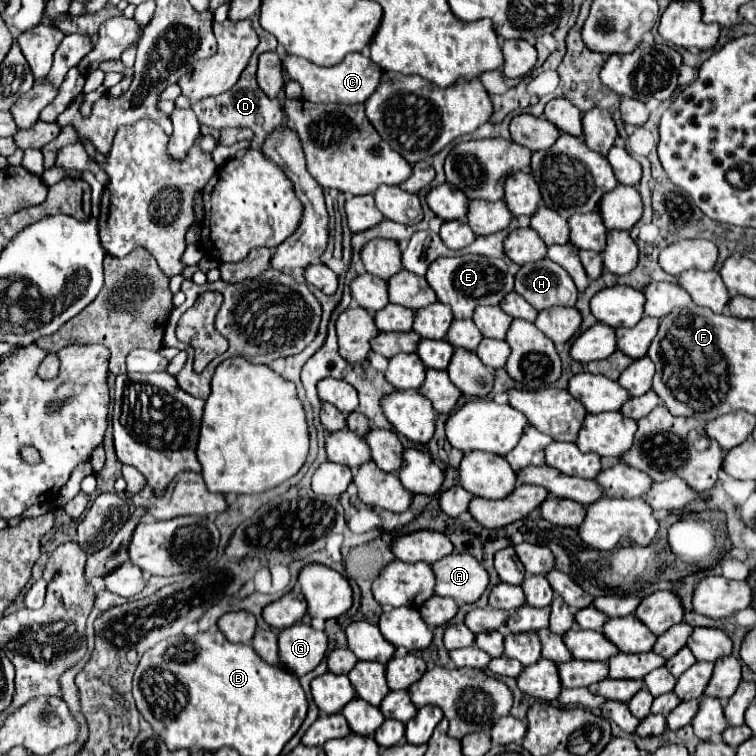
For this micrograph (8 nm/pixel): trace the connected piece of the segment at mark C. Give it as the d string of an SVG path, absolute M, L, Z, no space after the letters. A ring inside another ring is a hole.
M348 53L344 61L334 67L318 67L300 57L286 57L284 69L292 81L302 85L302 97L310 103L364 103L376 91L382 77L382 69L378 69L378 65L374 65L374 61L362 53Z

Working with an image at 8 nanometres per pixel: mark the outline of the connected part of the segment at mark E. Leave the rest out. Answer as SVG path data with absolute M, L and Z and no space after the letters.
M460 255L436 259L426 273L428 285L434 289L440 303L452 307L454 319L470 319L478 305L500 305L500 301L514 289L514 275L508 273L504 259L488 259L482 255Z

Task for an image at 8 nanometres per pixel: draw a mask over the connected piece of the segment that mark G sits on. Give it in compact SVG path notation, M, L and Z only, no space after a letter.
M296 623L278 633L280 661L296 677L302 677L316 669L328 649L328 637L324 631L316 631L306 623Z

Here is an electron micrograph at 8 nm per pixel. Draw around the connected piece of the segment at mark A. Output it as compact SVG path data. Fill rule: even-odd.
M452 553L432 565L436 575L436 595L452 597L460 605L476 603L488 587L486 569L466 553Z

